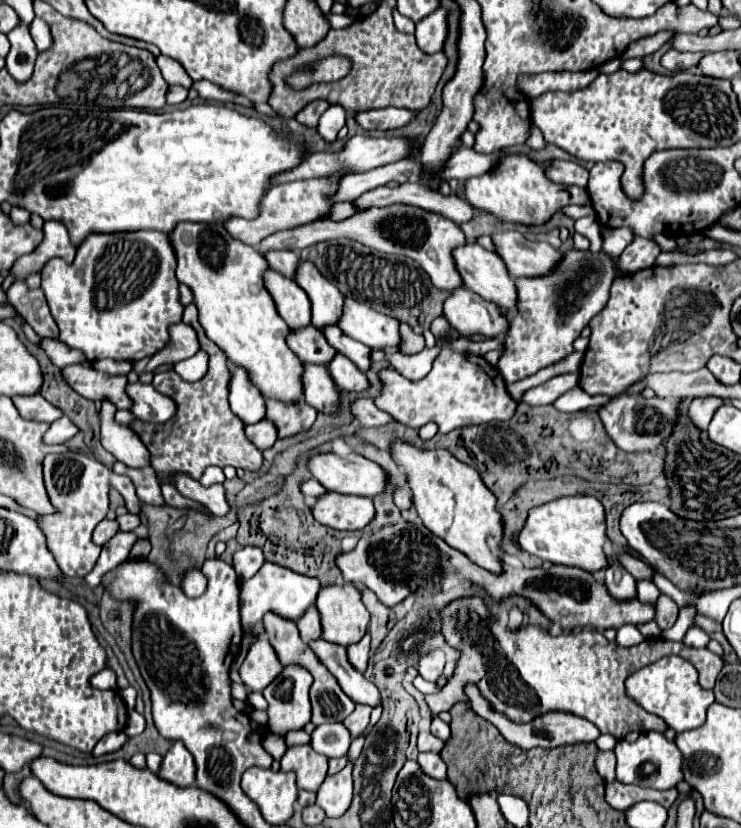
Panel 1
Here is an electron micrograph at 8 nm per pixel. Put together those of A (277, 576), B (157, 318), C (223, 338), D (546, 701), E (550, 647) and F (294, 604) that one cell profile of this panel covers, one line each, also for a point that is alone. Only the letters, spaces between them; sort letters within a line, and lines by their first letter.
A F
B
C
D E

